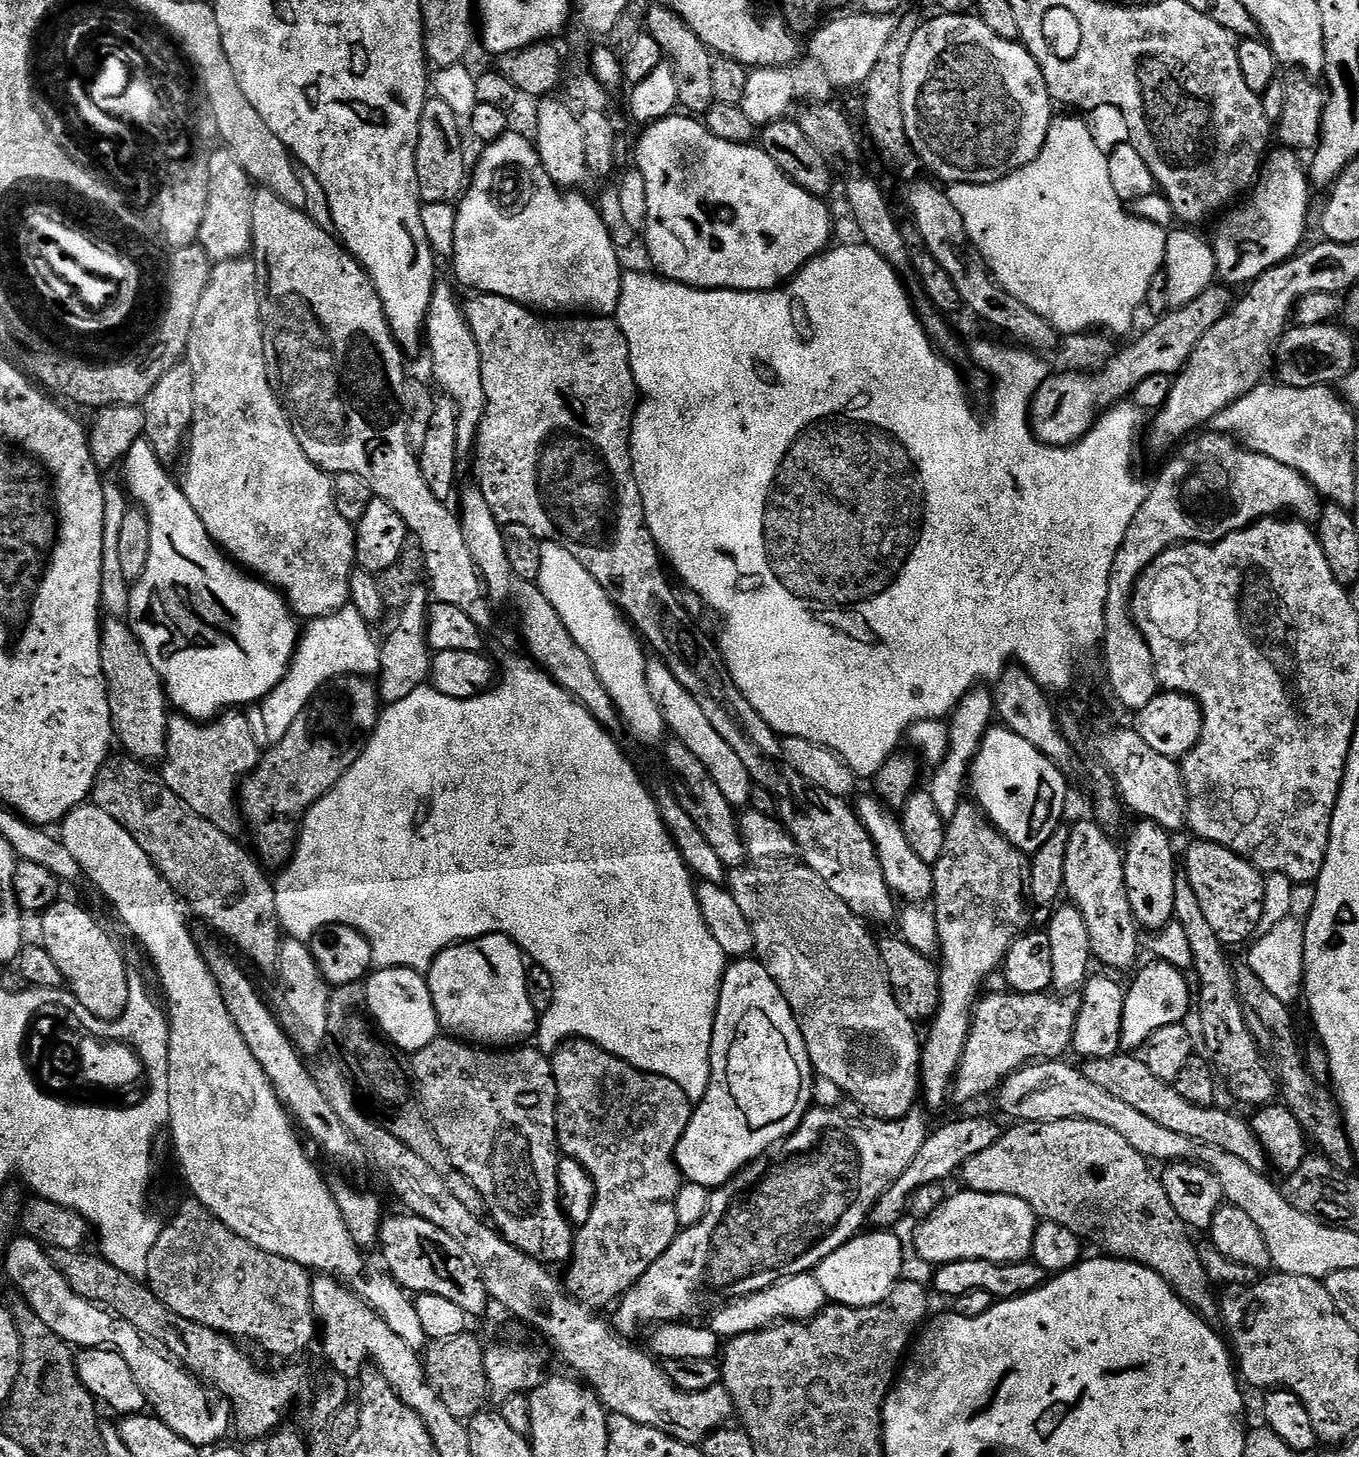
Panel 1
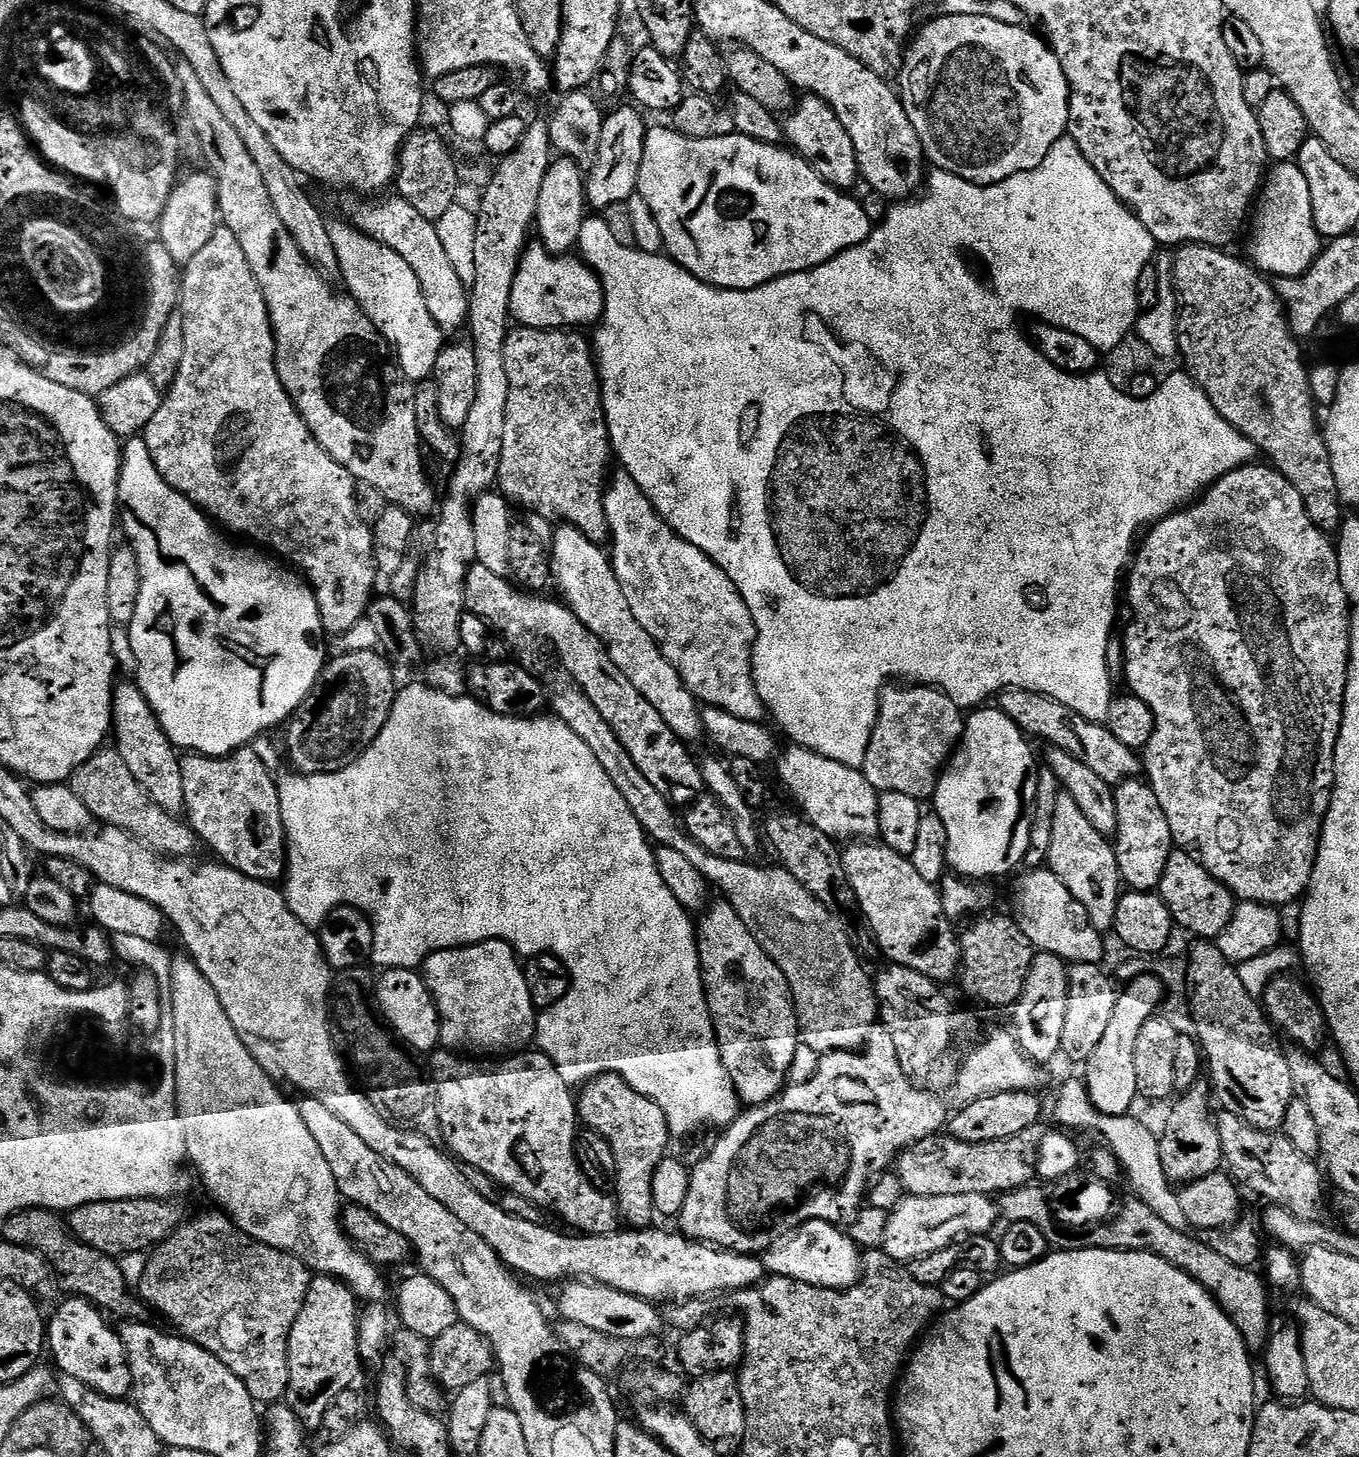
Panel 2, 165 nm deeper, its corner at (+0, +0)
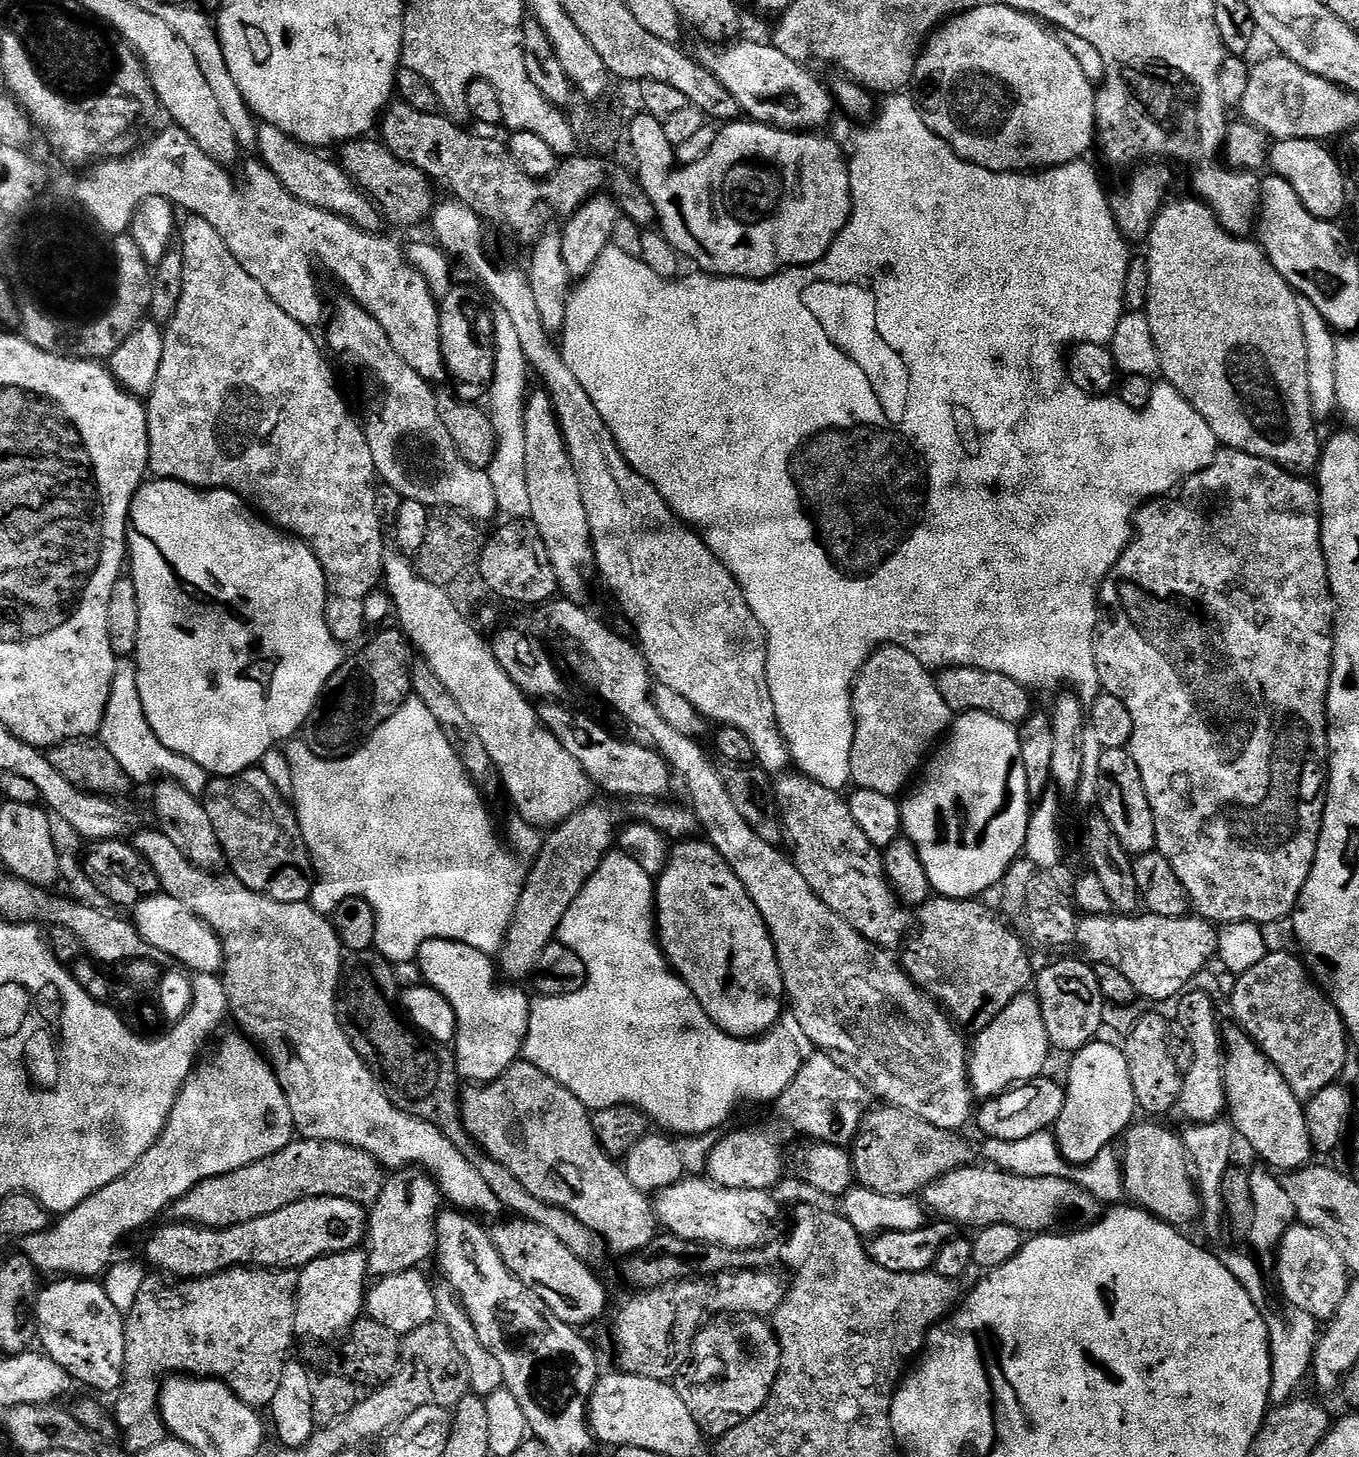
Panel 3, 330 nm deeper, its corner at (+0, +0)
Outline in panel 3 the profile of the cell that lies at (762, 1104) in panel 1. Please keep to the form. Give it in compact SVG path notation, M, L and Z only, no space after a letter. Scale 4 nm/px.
M689 838L671 849L668 864L654 887L660 949L668 959L668 967L690 986L708 1017L729 1036L741 1038L756 1038L777 1027L780 1000L782 1004L785 994L776 947L762 914L758 914L758 906L754 906L750 894L746 894L746 886L738 882L738 874L730 870L726 858L703 839Z

